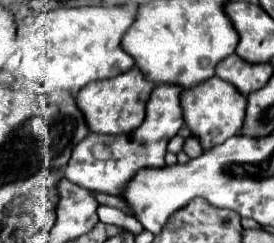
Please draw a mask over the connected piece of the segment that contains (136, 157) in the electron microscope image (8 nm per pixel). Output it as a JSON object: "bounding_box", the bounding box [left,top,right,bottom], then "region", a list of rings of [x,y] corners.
{"bounding_box":[64,84,182,196],"region":[[[158,84],[146,104],[146,118],[144,122],[130,134],[120,136],[100,136],[100,134],[88,134],[72,152],[70,162],[64,170],[64,176],[72,180],[74,184],[80,184],[82,188],[90,192],[104,192],[120,196],[124,184],[144,166],[148,168],[160,168],[164,166],[164,154],[166,154],[166,142],[176,136],[182,120],[182,110],[178,102],[180,86],[170,84]]]}

